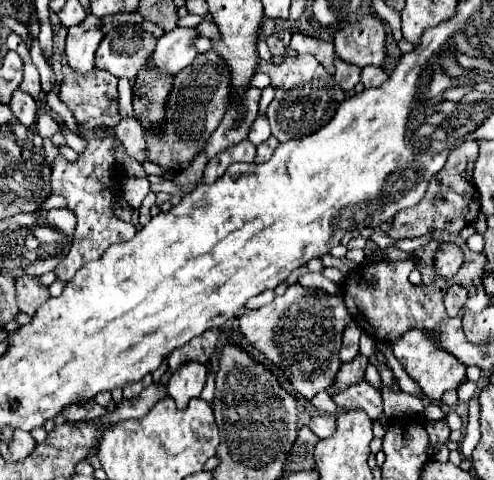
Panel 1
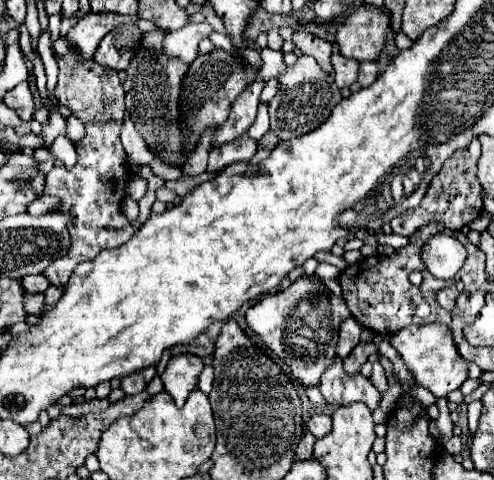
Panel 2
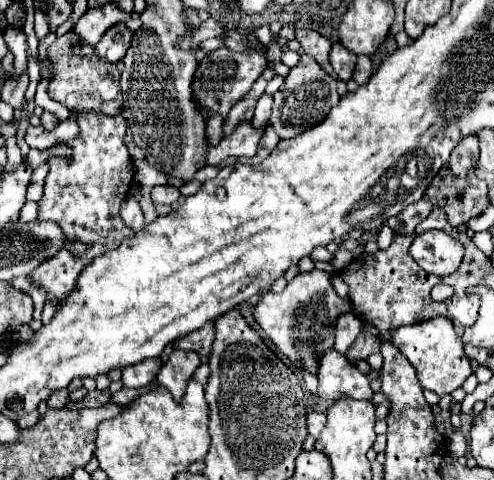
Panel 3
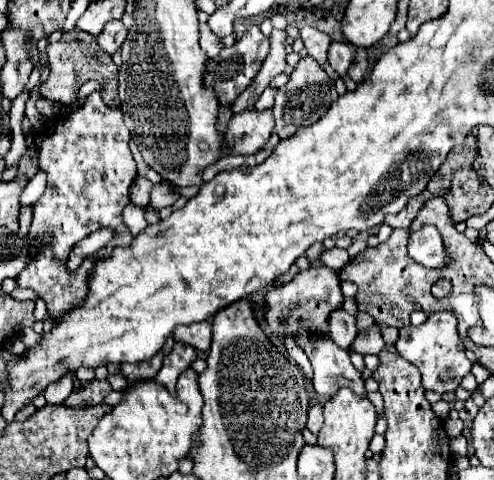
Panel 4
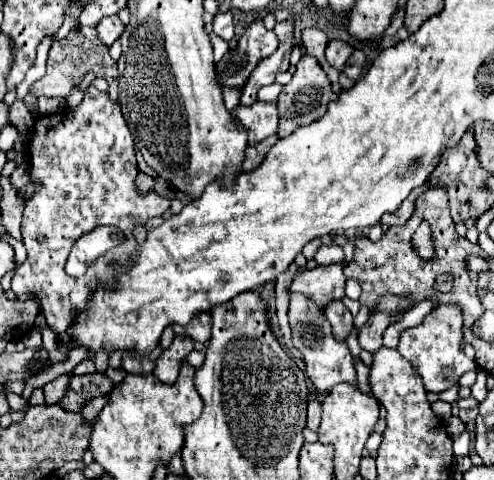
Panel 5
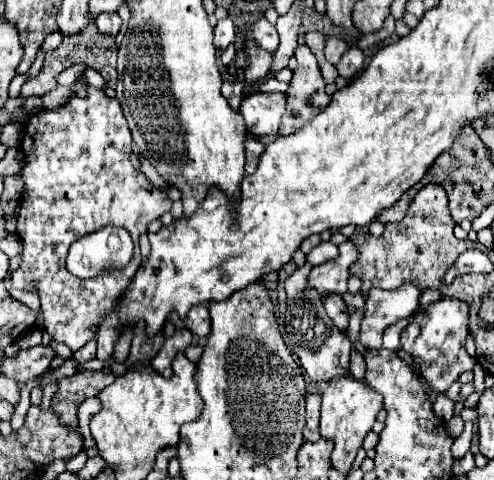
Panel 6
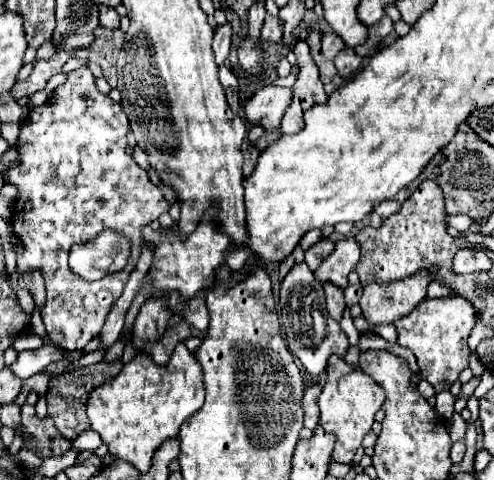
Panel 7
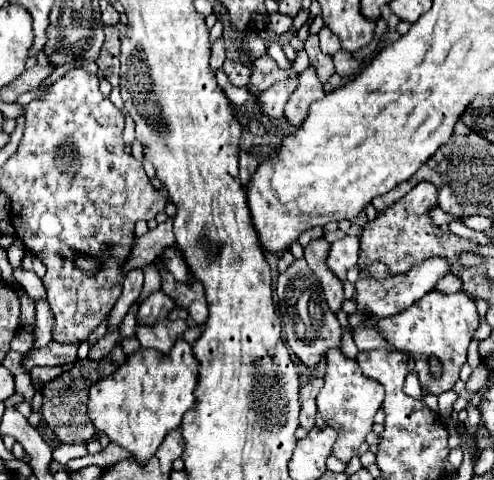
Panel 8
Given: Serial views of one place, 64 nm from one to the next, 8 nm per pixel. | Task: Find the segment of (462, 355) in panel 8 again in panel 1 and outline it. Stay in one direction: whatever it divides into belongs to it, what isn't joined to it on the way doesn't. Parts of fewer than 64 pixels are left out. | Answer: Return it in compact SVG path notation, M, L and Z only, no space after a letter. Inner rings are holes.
M420 330L406 332L396 344L392 344L392 350L394 350L394 356L400 360L400 364L404 366L404 370L408 372L408 376L420 386L420 390L424 392L424 396L430 402L438 402L446 390L458 388L460 380L466 374L464 364L460 364L452 354L436 348L434 342L430 340L430 336Z

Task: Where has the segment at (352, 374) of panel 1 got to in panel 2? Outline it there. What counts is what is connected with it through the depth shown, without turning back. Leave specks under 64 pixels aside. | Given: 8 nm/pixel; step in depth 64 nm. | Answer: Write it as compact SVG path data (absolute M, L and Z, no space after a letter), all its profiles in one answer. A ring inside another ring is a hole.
M358 344L354 348L354 352L344 360L344 370L348 374L358 374L360 368L362 368L362 364L368 360L368 356L374 353L381 355L377 346L374 346L374 344ZM382 355L380 356L379 362L385 370L389 389L386 391L386 393L384 393L385 395L382 396L380 404L373 411L373 420L375 424L387 422L388 418L392 414L397 400L402 394L402 387L395 373L393 372L392 363Z

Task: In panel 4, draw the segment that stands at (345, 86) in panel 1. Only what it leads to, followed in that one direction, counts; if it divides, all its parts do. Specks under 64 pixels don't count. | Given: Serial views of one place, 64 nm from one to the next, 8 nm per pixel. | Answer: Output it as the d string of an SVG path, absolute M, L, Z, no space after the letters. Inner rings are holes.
M332 42L330 44L330 50L328 50L328 62L330 66L340 74L340 76L346 76L348 74L348 68L352 64L356 56L356 48L348 42Z

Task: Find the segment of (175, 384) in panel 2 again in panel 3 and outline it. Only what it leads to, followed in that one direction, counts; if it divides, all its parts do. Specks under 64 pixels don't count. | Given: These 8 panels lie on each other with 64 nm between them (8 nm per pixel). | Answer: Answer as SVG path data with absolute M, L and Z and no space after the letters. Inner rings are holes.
M174 350L156 378L180 404L180 400L184 396L184 386L188 386L188 380L194 376L194 370L200 364L202 362L200 362L200 356L196 352Z

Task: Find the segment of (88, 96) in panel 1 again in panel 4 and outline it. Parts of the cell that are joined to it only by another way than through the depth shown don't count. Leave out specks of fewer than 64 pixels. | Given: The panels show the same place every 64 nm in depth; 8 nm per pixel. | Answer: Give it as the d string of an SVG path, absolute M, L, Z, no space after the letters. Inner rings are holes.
M76 28L68 30L64 36L66 38L48 46L50 76L40 86L40 94L46 96L48 100L72 106L78 96L68 96L68 94L76 94L80 90L80 86L88 80L98 80L102 84L102 88L98 92L100 92L104 104L108 104L110 108L118 108L120 106L120 100L118 100L118 66L112 62L110 56L106 56L106 52L100 50L94 36L90 36L86 32L80 32ZM68 36L80 36L80 38L68 38Z

